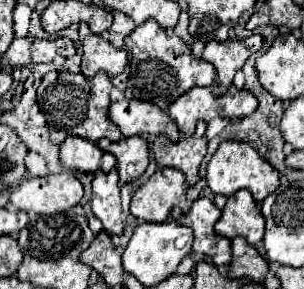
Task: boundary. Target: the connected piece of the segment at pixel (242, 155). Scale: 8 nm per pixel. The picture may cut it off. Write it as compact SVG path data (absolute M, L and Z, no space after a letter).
M244 141L220 143L218 151L212 155L212 159L208 163L208 173L206 173L206 181L214 193L222 193L222 195L230 197L238 189L248 189L256 203L262 203L270 193L274 193L278 189L278 185L280 185L278 179L280 179L278 171L264 157L260 157L260 153L252 145L248 145Z

